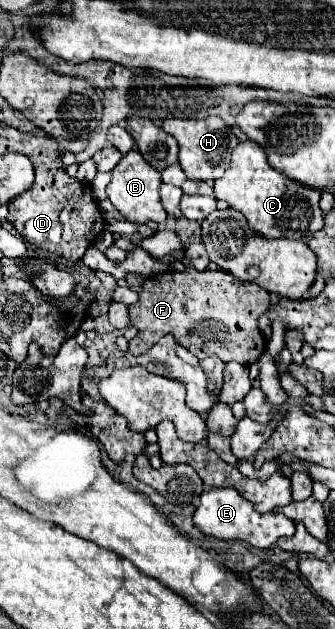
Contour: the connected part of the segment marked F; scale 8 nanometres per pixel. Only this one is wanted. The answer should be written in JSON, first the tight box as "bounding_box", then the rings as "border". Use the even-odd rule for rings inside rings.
{"bounding_box":[129,268,271,366],"border":[[[185,268],[181,272],[165,272],[165,274],[149,276],[147,280],[143,280],[143,290],[139,294],[139,300],[133,306],[129,306],[131,322],[139,328],[139,334],[131,340],[129,352],[133,356],[139,356],[139,354],[147,352],[161,336],[171,334],[177,344],[187,348],[199,360],[203,360],[211,354],[217,354],[223,362],[239,362],[243,366],[257,362],[259,356],[265,352],[265,338],[261,336],[257,318],[261,314],[267,314],[271,308],[269,292],[263,290],[255,282],[239,280],[241,284],[235,284],[235,280],[239,280],[239,278],[235,278],[233,274],[223,272],[223,270],[197,272],[193,268]]]}

